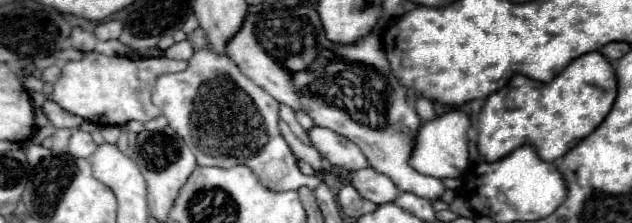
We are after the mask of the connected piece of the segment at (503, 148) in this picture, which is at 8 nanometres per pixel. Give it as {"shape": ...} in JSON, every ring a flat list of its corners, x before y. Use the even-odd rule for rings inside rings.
{"shape":[[600,51,580,55,550,83,516,73,506,87,486,99,478,115,478,151,486,161,496,161,520,147,520,143,532,143,544,159,556,161,604,121,614,99,614,67]]}

